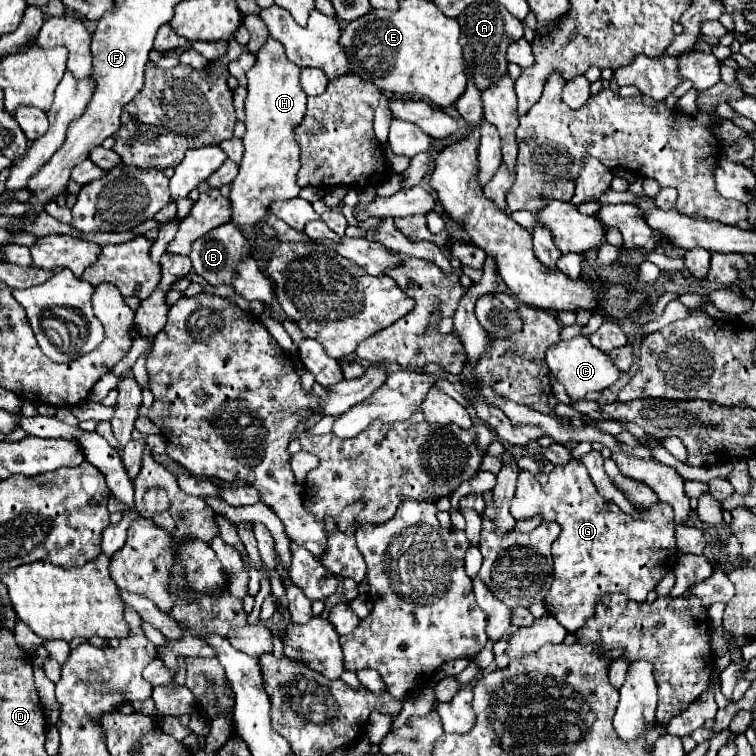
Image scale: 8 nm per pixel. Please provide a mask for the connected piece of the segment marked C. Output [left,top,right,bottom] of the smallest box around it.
[545,334,619,400]

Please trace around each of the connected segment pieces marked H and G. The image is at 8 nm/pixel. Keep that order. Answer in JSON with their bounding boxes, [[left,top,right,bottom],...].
[[231,38,307,228],[511,460,677,632]]

